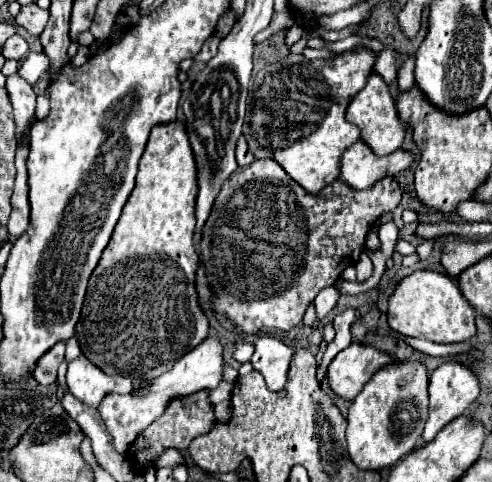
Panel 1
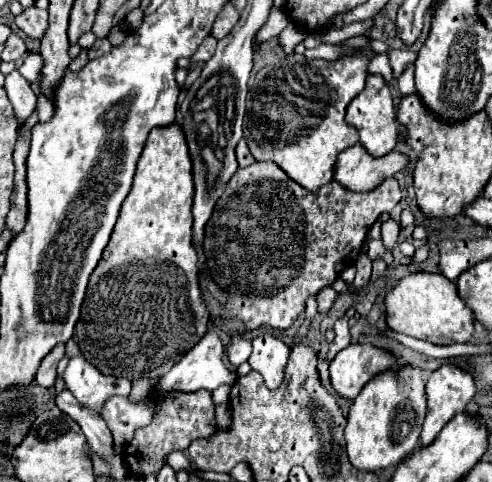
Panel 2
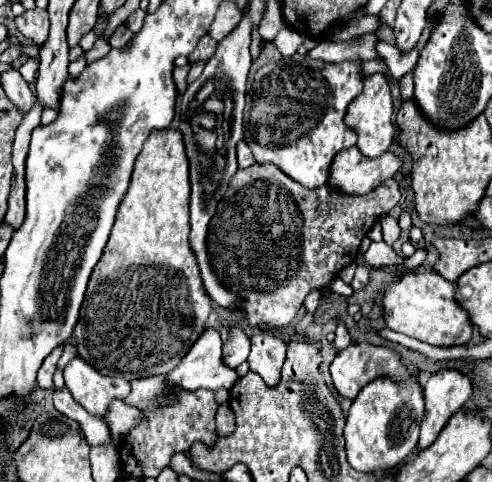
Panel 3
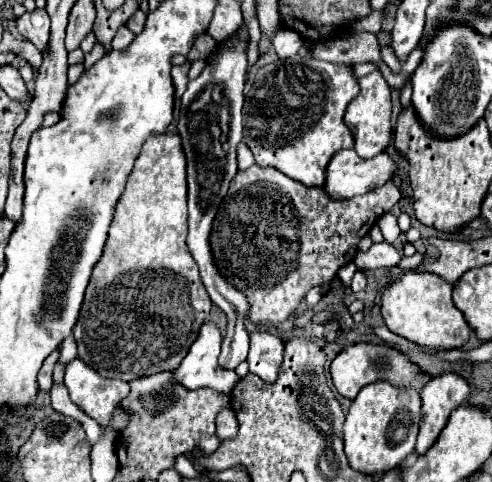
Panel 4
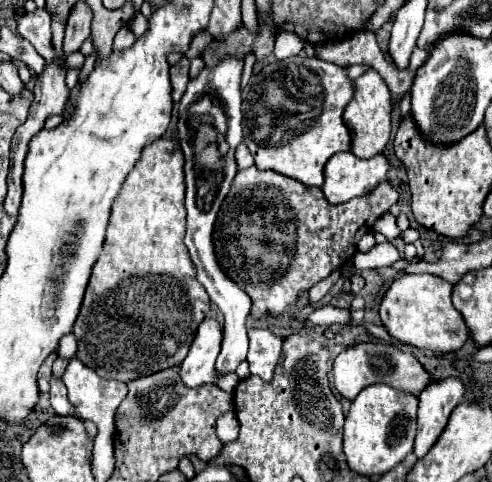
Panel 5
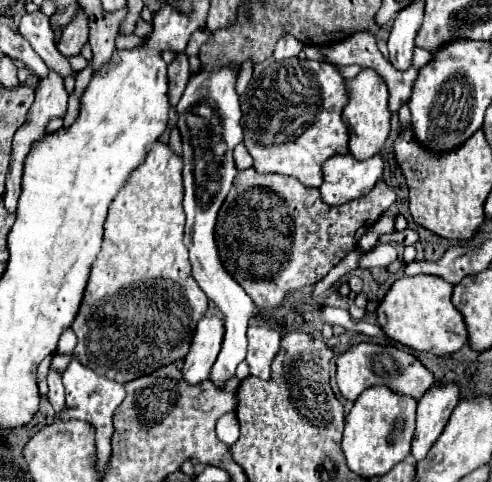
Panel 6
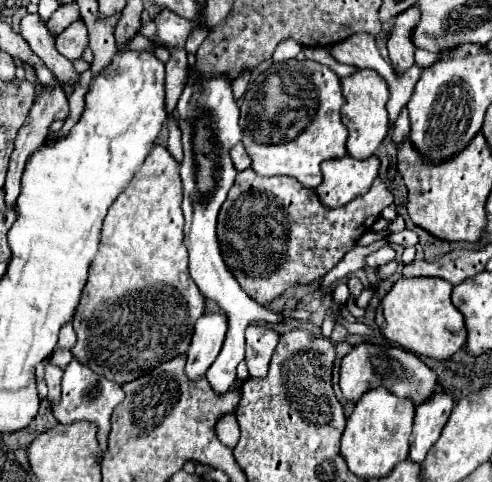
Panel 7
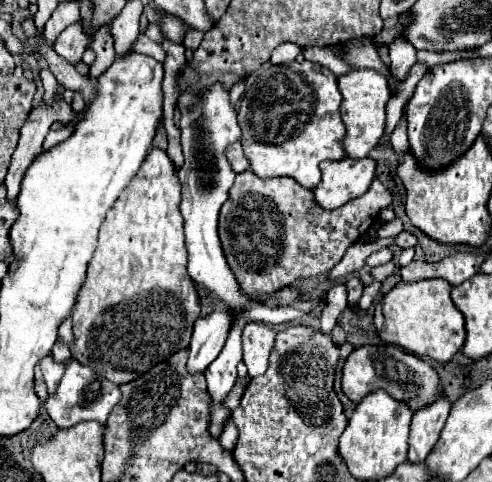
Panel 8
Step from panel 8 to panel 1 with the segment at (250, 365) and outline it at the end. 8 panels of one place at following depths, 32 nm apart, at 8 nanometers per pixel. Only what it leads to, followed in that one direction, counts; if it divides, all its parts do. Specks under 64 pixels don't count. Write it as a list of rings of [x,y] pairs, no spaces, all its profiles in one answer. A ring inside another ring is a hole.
[[[260,336],[254,340],[254,356],[252,356],[252,366],[258,370],[266,386],[274,392],[282,390],[288,378],[288,366],[292,358],[292,348],[282,344],[280,340],[272,336]]]

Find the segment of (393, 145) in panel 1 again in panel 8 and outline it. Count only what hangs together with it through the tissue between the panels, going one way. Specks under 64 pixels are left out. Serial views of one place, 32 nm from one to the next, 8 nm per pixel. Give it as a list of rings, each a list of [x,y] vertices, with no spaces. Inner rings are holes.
[[[354,68],[348,74],[338,76],[338,88],[342,92],[342,122],[346,126],[346,136],[342,140],[342,148],[348,158],[366,158],[372,148],[376,148],[380,136],[384,134],[386,124],[386,102],[390,100],[388,80],[384,74],[376,70],[360,70]]]

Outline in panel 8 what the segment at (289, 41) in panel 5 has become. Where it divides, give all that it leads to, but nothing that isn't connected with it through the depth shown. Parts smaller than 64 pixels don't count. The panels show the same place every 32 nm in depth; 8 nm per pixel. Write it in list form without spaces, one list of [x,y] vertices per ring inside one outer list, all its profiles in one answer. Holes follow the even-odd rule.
[[[284,42],[284,44],[280,44],[280,46],[272,52],[270,64],[288,64],[288,62],[294,62],[300,52],[302,52],[300,46],[296,46],[296,44],[292,44],[292,42]]]

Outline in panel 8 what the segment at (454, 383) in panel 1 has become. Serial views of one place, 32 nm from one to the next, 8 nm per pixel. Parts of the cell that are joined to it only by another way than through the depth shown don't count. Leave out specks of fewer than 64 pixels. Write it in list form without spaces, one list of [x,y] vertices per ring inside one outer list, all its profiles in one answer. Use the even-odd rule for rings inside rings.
[[[440,396],[434,404],[414,412],[410,422],[408,462],[420,464],[426,460],[426,456],[430,454],[430,450],[440,438],[448,412],[450,412],[450,402],[444,396]]]

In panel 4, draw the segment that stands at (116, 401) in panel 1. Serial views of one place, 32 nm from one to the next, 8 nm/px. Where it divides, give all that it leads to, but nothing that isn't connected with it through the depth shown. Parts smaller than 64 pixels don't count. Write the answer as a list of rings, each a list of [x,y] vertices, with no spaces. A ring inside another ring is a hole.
[[[204,322],[196,342],[190,346],[182,364],[174,370],[174,376],[188,390],[194,388],[214,388],[230,394],[238,382],[236,372],[222,370],[218,366],[222,334],[214,322]],[[118,406],[118,408],[114,410],[114,418],[112,418],[112,426],[114,426],[114,430],[120,432],[120,430],[128,424],[128,420],[130,420],[130,414],[124,412],[124,410]]]

